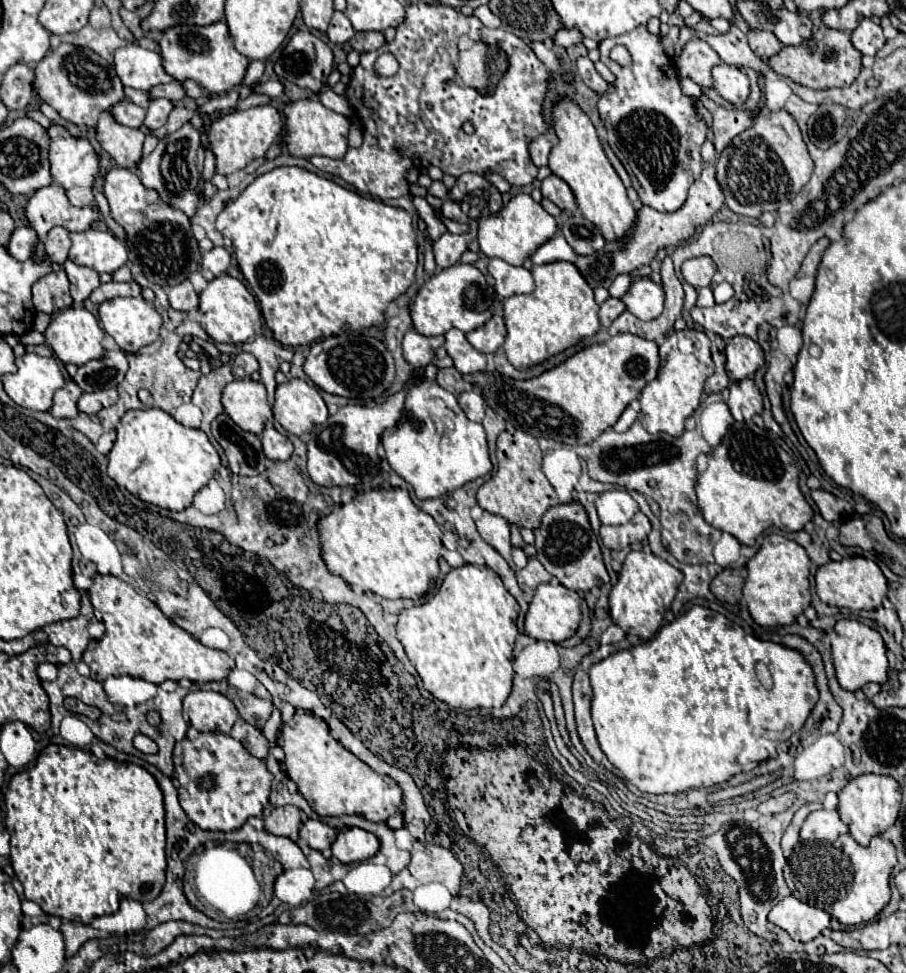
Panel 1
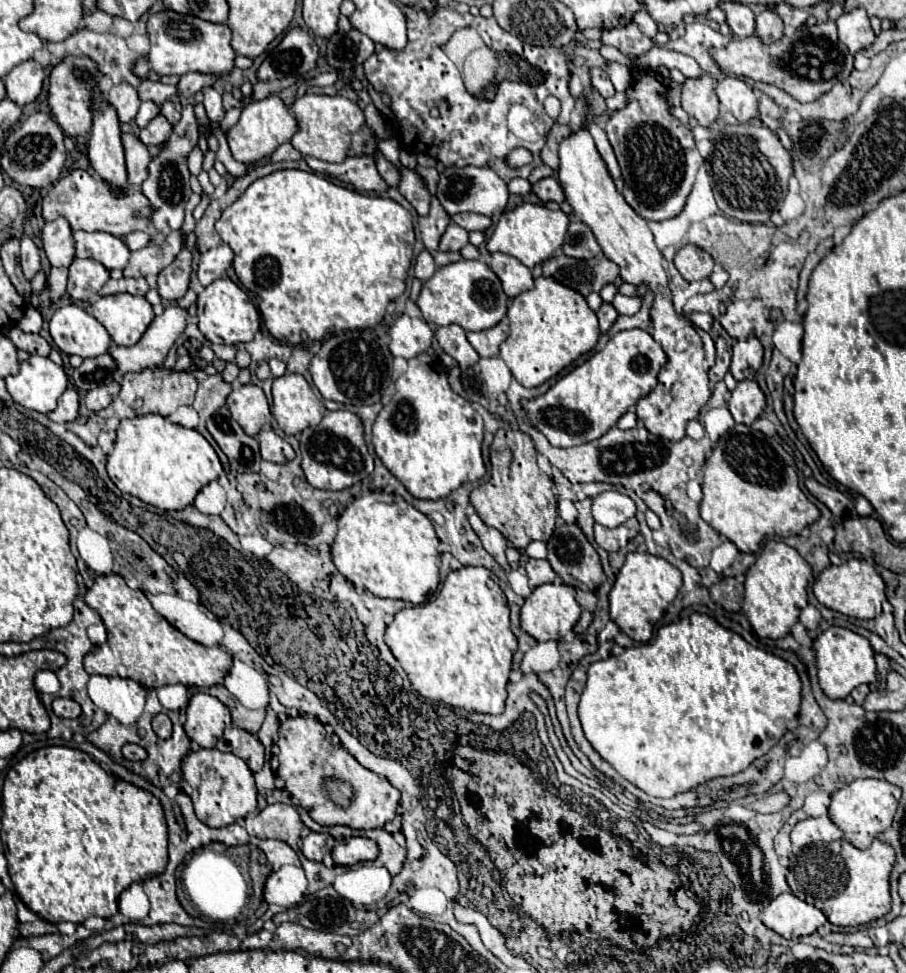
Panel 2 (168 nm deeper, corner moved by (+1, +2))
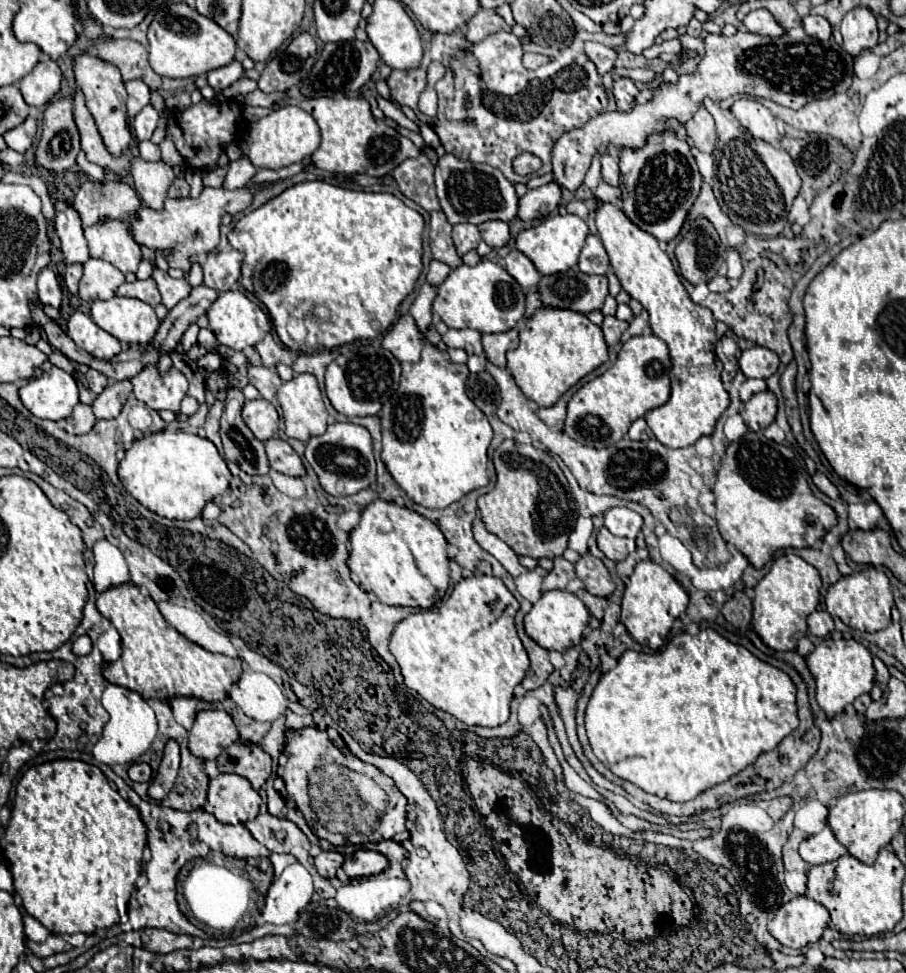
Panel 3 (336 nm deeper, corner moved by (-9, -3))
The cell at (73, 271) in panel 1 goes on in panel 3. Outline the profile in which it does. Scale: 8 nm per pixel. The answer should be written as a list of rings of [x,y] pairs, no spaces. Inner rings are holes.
[[[88,259],[80,279],[80,299],[112,299],[116,289],[124,283],[124,273],[102,259]]]

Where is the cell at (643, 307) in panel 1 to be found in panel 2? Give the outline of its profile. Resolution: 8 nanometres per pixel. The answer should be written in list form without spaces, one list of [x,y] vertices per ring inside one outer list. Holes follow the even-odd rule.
[[[616,294],[614,298],[614,308],[620,312],[620,314],[626,314],[626,316],[634,316],[640,306],[642,306],[642,298],[638,296],[622,296],[622,294]]]

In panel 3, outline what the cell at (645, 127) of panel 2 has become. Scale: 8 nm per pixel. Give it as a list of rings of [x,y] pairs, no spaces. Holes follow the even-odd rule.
[[[666,131],[652,135],[648,145],[636,153],[624,149],[620,153],[620,187],[622,211],[632,223],[636,223],[636,227],[648,231],[658,241],[674,239],[688,215],[688,209],[700,193],[700,173],[690,145],[678,141],[674,133]]]

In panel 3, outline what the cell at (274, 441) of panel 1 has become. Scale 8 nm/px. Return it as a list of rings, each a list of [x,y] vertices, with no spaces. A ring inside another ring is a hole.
[[[278,437],[268,439],[266,453],[268,453],[268,461],[270,461],[272,469],[276,469],[284,475],[290,475],[290,477],[304,477],[306,475],[302,459],[286,441],[282,441]]]

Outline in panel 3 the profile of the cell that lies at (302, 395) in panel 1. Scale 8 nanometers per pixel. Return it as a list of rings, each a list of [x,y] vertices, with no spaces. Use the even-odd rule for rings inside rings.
[[[300,373],[292,377],[290,381],[282,383],[276,397],[282,407],[288,437],[306,443],[310,437],[326,431],[328,411],[314,375]]]

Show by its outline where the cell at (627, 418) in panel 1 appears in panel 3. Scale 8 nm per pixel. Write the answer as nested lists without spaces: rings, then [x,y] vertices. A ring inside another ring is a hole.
[[[640,417],[638,421],[634,421],[634,423],[630,425],[628,437],[630,437],[632,441],[648,441],[648,439],[652,437],[652,431],[650,431],[650,427],[646,425],[646,421]]]

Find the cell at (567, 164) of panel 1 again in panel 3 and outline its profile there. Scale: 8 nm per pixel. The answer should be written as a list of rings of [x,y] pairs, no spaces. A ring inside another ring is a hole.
[[[612,203],[598,205],[596,227],[610,257],[610,265],[622,283],[622,289],[630,293],[632,299],[642,303],[650,315],[650,327],[654,335],[664,339],[670,347],[670,399],[666,405],[648,411],[644,419],[662,445],[672,449],[694,445],[700,437],[714,433],[716,421],[730,405],[730,397],[720,379],[722,363],[714,353],[718,337],[714,333],[712,311],[696,305],[690,299],[678,273],[672,267],[672,261],[660,249],[658,241],[632,225],[620,207],[614,207]]]

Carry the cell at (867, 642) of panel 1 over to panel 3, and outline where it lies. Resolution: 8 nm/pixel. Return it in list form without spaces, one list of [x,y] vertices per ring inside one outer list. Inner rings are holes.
[[[826,637],[806,657],[806,663],[808,663],[808,669],[814,677],[814,681],[816,681],[816,701],[828,717],[842,713],[846,705],[850,705],[862,693],[870,693],[870,689],[874,685],[876,671],[872,667],[872,655],[864,649],[864,645],[860,645],[854,639],[834,641],[832,637]]]

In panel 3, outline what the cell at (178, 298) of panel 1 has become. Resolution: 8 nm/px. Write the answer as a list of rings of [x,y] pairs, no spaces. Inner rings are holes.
[[[154,269],[152,279],[158,285],[158,291],[162,295],[162,303],[166,309],[172,309],[174,305],[178,305],[192,291],[186,279],[172,279],[166,271],[160,271],[160,269]]]

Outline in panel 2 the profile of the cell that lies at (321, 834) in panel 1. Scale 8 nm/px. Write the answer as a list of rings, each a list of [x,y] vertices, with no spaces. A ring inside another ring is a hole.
[[[310,832],[302,842],[302,854],[308,860],[322,860],[324,854],[330,854],[334,848],[334,838],[330,834],[318,834]]]

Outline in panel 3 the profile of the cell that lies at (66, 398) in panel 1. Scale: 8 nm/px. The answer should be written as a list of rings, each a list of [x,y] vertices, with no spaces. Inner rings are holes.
[[[78,403],[74,407],[74,413],[66,419],[66,431],[72,435],[86,435],[92,431],[94,423],[96,423],[96,417],[92,413],[92,407]]]

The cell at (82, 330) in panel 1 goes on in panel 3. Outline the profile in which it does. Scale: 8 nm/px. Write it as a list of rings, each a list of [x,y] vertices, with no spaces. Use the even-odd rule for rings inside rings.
[[[76,311],[70,319],[68,319],[68,329],[66,329],[68,337],[82,347],[84,351],[88,351],[92,357],[96,359],[112,359],[122,351],[122,345],[116,337],[112,337],[110,333],[106,333],[104,329],[100,329],[88,315],[84,315],[82,311]]]

